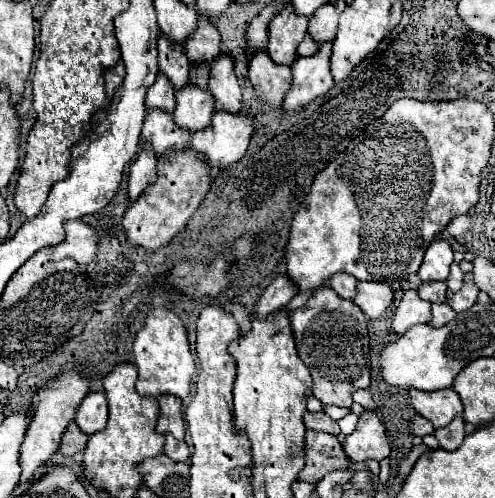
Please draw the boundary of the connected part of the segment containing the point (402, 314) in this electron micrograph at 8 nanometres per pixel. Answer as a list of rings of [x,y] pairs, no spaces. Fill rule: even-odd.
[[[408,290],[396,308],[392,330],[396,330],[396,334],[404,334],[410,326],[420,322],[430,322],[430,302],[420,300],[416,290]]]

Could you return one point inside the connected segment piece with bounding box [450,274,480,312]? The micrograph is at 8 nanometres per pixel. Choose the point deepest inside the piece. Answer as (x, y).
(465, 297)

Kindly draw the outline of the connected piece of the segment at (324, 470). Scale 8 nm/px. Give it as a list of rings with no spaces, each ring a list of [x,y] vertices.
[[[306,430],[304,438],[304,468],[298,474],[302,482],[320,482],[328,472],[346,470],[348,456],[338,444],[336,436],[316,430]]]

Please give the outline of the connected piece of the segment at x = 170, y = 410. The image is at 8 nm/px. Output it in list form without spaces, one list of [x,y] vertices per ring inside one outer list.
[[[162,394],[158,398],[160,414],[156,420],[156,430],[160,434],[172,434],[178,440],[184,440],[184,416],[182,416],[182,400],[170,394]]]

